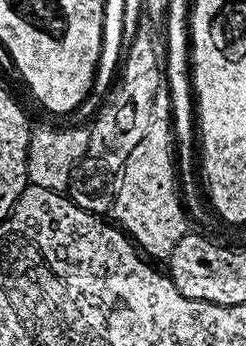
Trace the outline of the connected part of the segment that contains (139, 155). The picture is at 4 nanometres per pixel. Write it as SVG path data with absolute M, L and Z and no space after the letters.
M155 119L151 121L144 139L136 143L132 155L128 155L124 163L124 175L112 210L113 216L118 216L117 224L129 234L133 244L151 258L169 258L178 240L188 232L186 213L178 202L174 169L176 170L176 144L171 122Z

